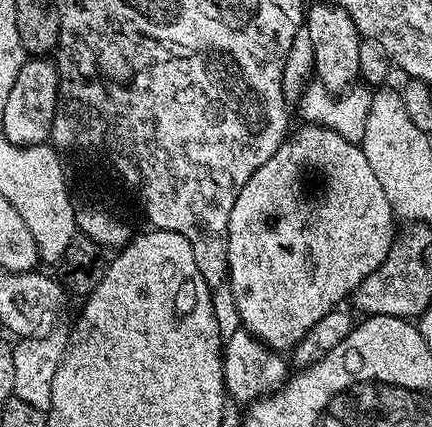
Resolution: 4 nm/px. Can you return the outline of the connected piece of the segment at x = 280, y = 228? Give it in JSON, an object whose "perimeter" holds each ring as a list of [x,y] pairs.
{"perimeter":[[[307,123],[299,132],[291,131],[276,150],[276,154],[272,154],[272,158],[268,158],[268,162],[264,162],[264,166],[260,166],[260,170],[256,170],[256,174],[252,174],[248,182],[244,182],[244,190],[240,190],[236,206],[232,206],[228,230],[224,233],[226,272],[230,275],[228,286],[236,302],[241,327],[251,332],[261,344],[279,354],[285,353],[285,348],[286,351],[293,349],[294,345],[299,344],[304,338],[304,334],[308,334],[308,330],[312,330],[312,326],[316,326],[316,322],[324,318],[324,314],[339,307],[345,296],[346,299],[353,297],[356,286],[360,286],[360,282],[364,282],[364,278],[368,278],[368,274],[372,274],[372,270],[379,268],[384,258],[388,258],[388,250],[393,246],[396,235],[394,224],[396,225],[394,207],[388,202],[384,186],[380,186],[380,181],[372,171],[372,166],[368,166],[368,158],[364,158],[359,145],[348,142],[348,139],[342,138],[333,129],[320,124]]]}

